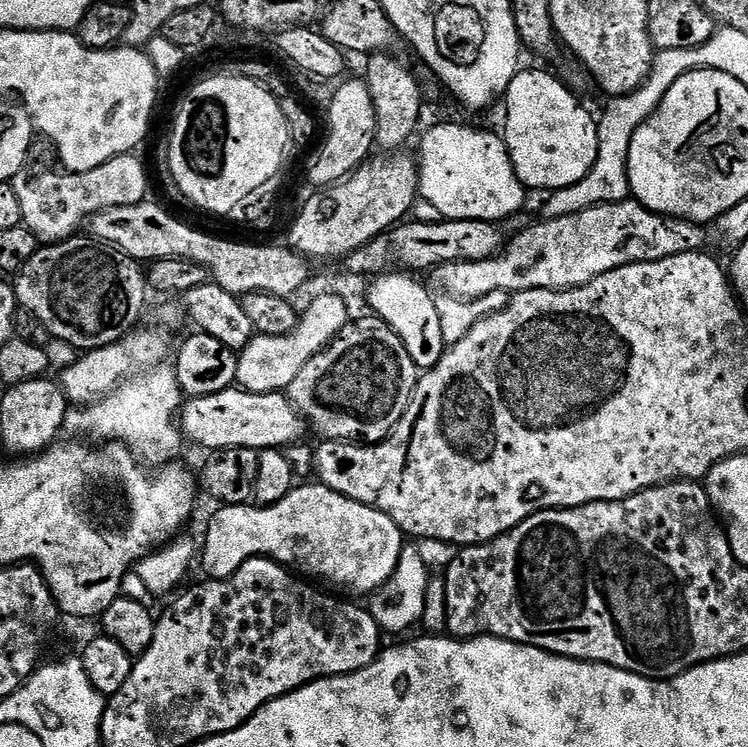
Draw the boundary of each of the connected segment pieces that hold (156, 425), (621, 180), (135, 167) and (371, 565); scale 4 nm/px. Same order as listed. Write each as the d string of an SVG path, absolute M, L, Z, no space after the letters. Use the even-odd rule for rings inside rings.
M157 366L149 371L129 376L109 394L83 408L69 407L63 419L62 430L69 437L86 434L89 439L121 442L143 463L166 466L179 459L184 443L183 433L175 429L174 421L182 408L182 393L175 367Z
M657 65L653 69L652 75L647 82L636 92L628 96L613 97L606 110L597 121L599 154L595 160L595 166L592 167L590 174L581 182L573 187L560 188L551 193L542 208L541 219L553 220L554 218L576 216L582 211L598 207L600 205L619 204L629 199L629 191L626 183L626 168L623 163L620 164L614 160L614 154L623 151L628 134L633 129L649 117L667 92L668 77L664 67Z
M136 154L115 156L102 162L102 166L94 166L94 170L61 173L59 176L48 172L15 185L23 227L29 228L41 242L70 240L99 212L142 204L149 199L148 172Z
M319 482L311 483L304 484L301 488L300 485L293 487L286 498L282 498L277 504L233 504L221 507L220 513L209 522L208 533L204 536L204 568L208 571L207 575L214 580L225 580L227 576L235 574L247 560L267 558L305 577L313 576L308 577L313 581L325 580L326 583L333 584L336 588L345 588L356 596L375 594L398 566L398 558L406 546L404 533L382 510L346 498Z

